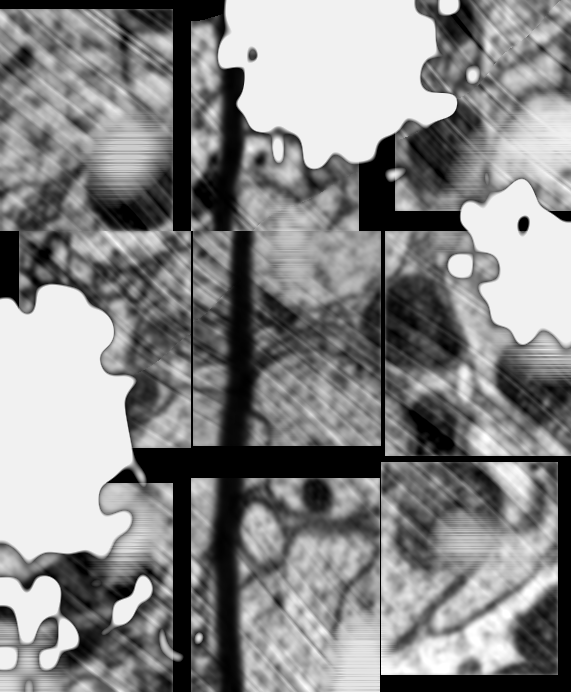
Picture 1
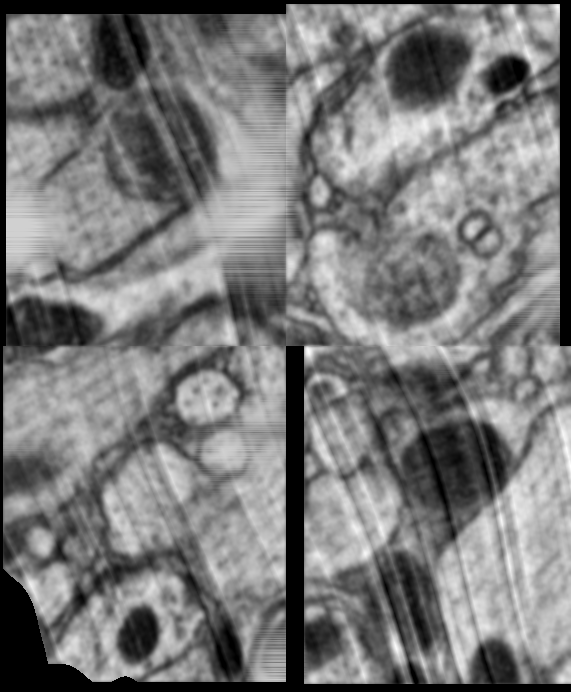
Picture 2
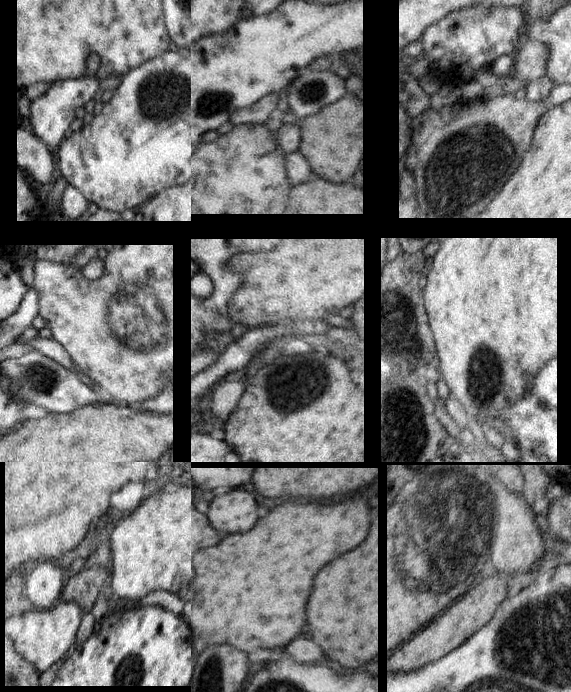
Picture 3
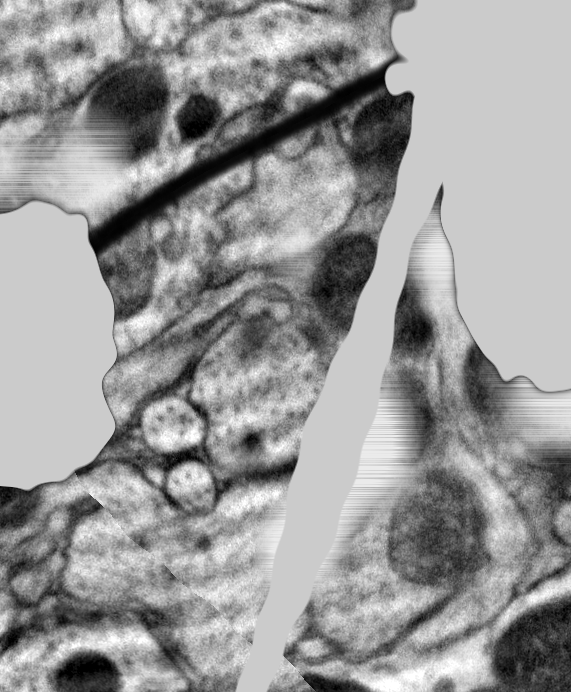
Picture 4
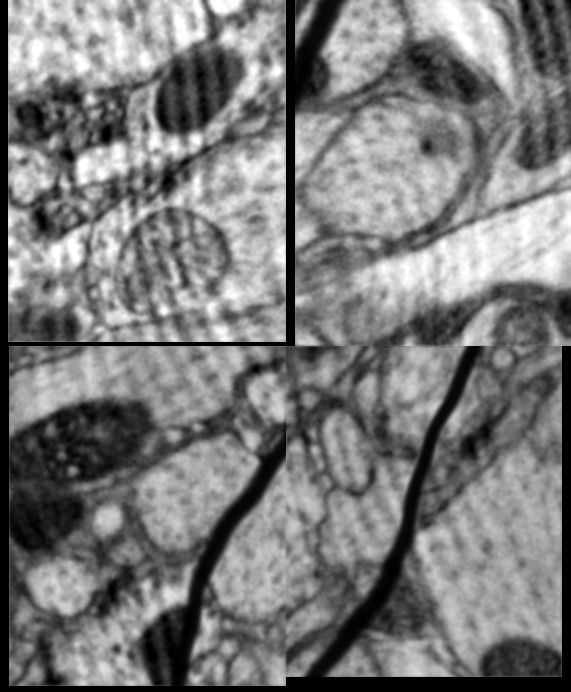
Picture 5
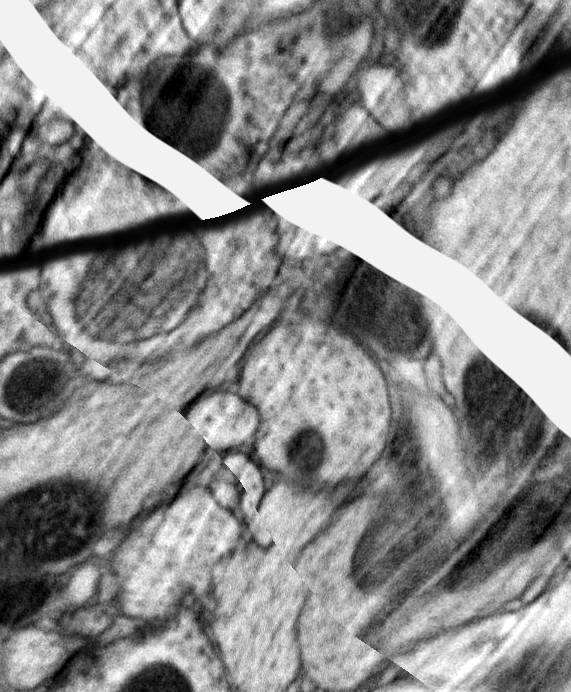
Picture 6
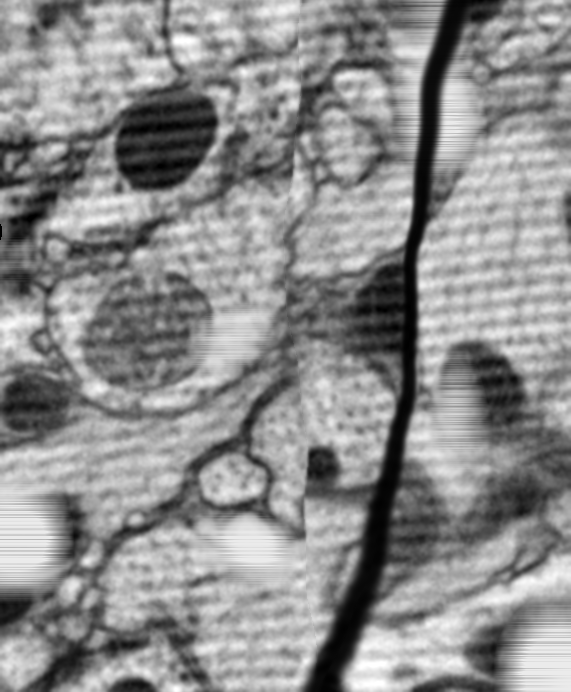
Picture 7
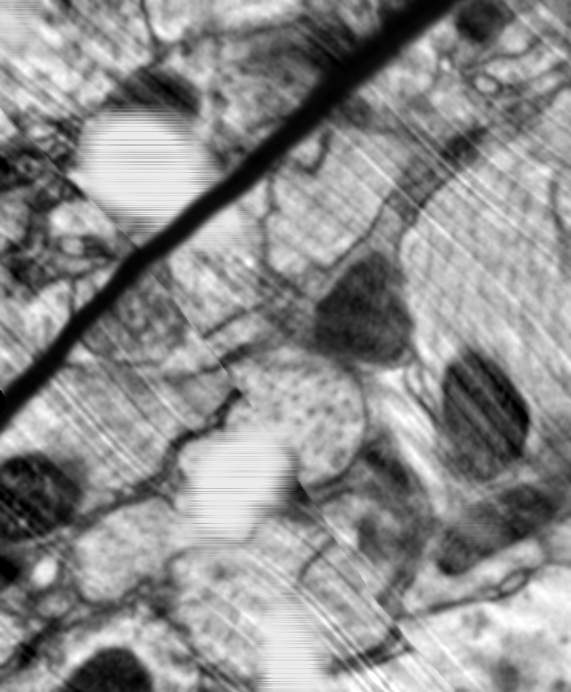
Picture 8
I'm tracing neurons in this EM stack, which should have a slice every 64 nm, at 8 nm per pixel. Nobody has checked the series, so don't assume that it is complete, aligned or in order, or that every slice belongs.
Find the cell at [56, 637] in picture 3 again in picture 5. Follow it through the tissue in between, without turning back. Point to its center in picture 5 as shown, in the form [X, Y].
[57, 590]

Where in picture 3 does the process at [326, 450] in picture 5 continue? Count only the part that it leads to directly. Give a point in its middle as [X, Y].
[337, 140]

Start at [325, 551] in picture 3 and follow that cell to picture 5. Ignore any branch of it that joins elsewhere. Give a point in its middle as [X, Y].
[256, 560]

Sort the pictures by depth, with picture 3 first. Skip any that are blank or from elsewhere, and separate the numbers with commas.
3, 2, 4, 1, 7, 6, 8, 5

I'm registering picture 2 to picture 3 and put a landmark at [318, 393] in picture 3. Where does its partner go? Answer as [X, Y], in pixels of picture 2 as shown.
[334, 653]

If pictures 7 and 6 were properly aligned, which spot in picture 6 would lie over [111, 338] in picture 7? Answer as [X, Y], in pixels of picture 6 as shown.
[104, 292]

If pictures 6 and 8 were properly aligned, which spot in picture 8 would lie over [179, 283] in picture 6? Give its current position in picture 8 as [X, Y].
[163, 314]

